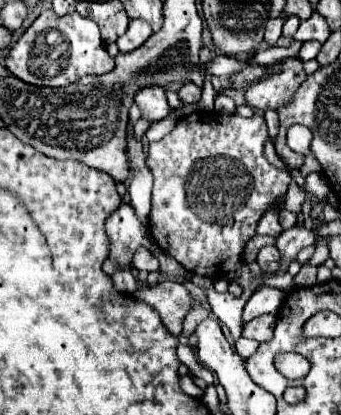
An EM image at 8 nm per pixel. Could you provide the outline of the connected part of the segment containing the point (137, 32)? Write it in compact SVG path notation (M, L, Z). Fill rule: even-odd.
M133 19L125 31L123 37L117 39L117 47L121 53L129 53L135 47L141 47L141 43L145 43L145 39L149 39L151 35L151 25L143 19Z

